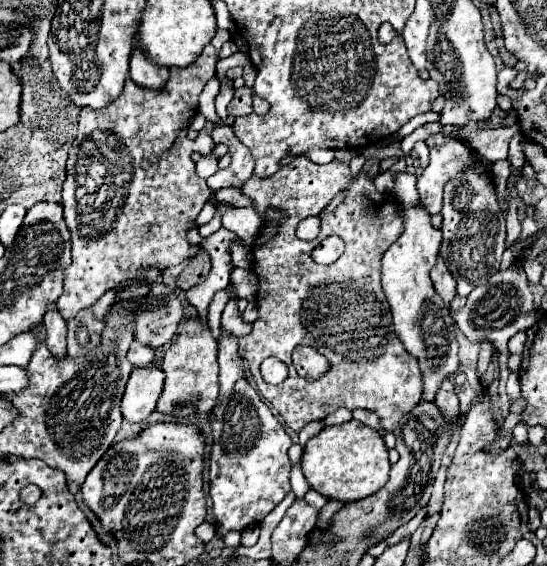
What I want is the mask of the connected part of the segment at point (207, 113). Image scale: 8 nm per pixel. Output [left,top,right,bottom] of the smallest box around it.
[199,78,219,122]

